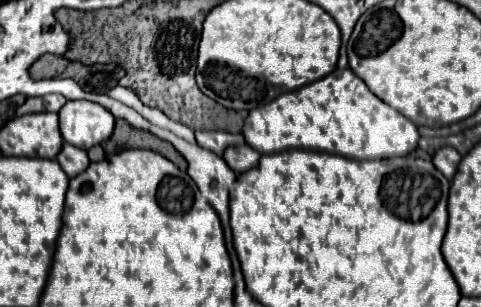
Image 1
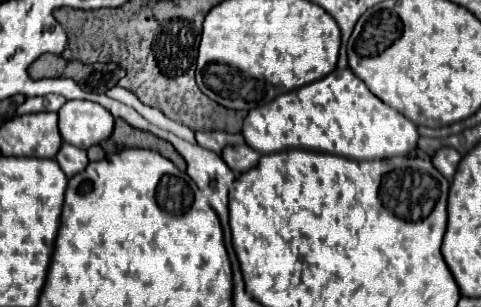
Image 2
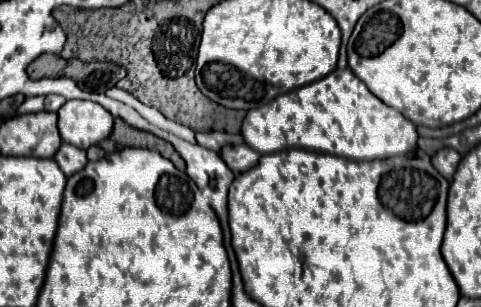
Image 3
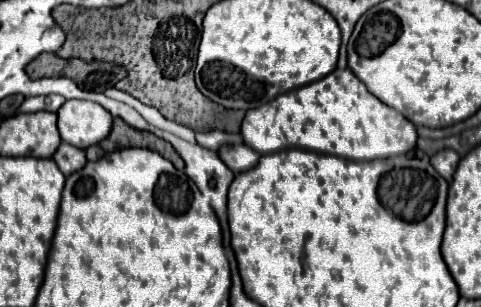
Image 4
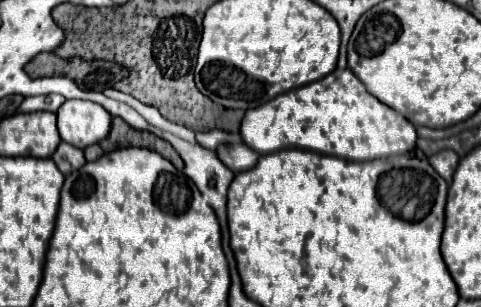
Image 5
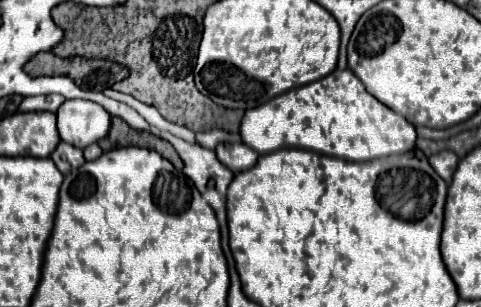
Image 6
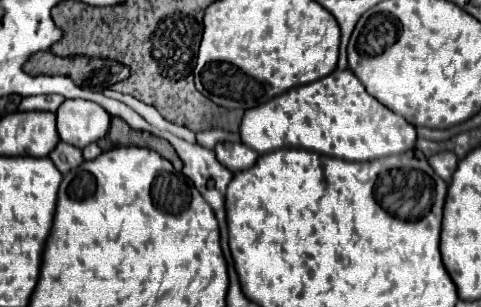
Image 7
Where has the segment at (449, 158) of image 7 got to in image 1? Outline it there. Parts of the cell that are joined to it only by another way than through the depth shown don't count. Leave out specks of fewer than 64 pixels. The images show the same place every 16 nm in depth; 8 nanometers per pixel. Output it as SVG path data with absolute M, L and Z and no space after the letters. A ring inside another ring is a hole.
M450 146L440 148L440 150L432 156L434 166L436 166L448 180L452 180L452 176L454 176L454 172L456 172L460 160L462 160L462 156L460 156L454 148L450 148Z

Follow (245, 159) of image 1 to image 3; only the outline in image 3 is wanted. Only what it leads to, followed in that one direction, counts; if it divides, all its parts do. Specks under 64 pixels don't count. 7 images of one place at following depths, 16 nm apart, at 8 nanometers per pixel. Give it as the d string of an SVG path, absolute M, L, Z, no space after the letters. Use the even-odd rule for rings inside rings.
M238 144L238 146L224 146L220 150L220 158L228 164L232 172L240 174L240 172L246 172L248 168L254 168L256 160L260 160L260 154L248 148L246 144Z

